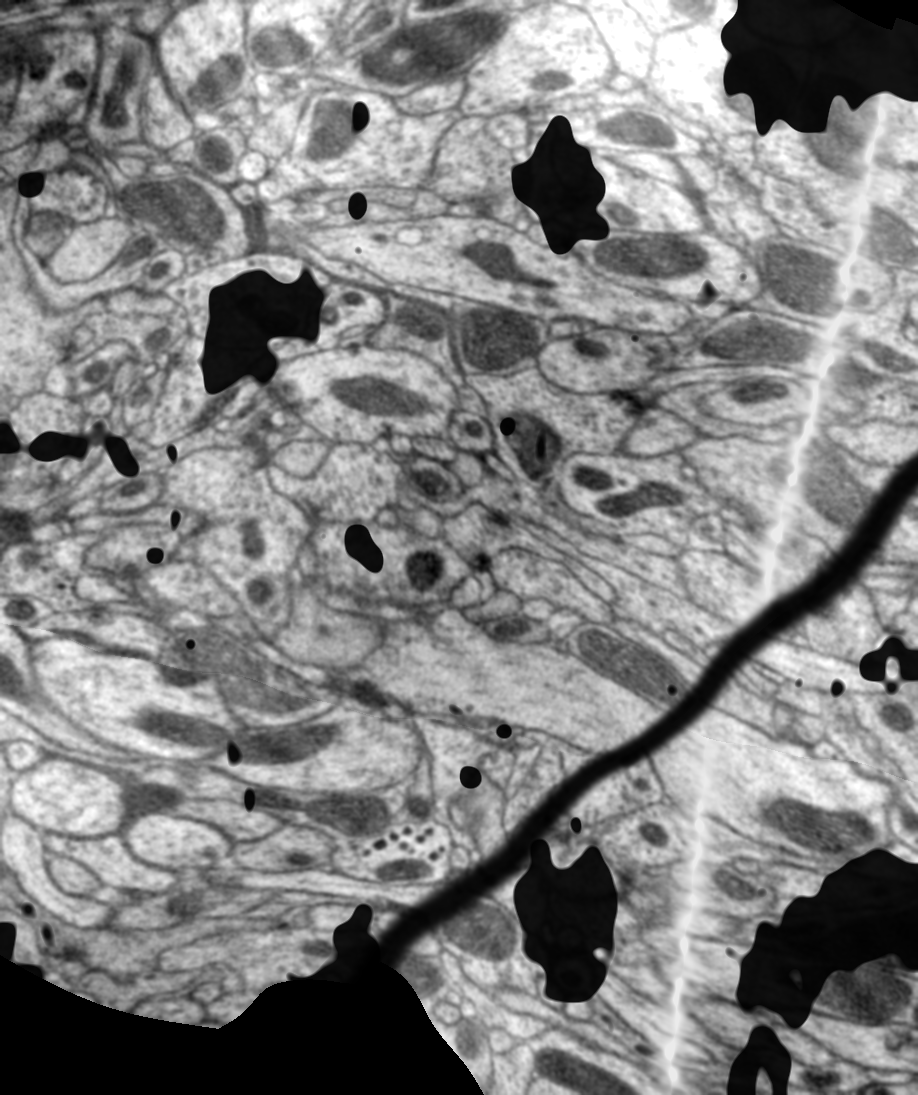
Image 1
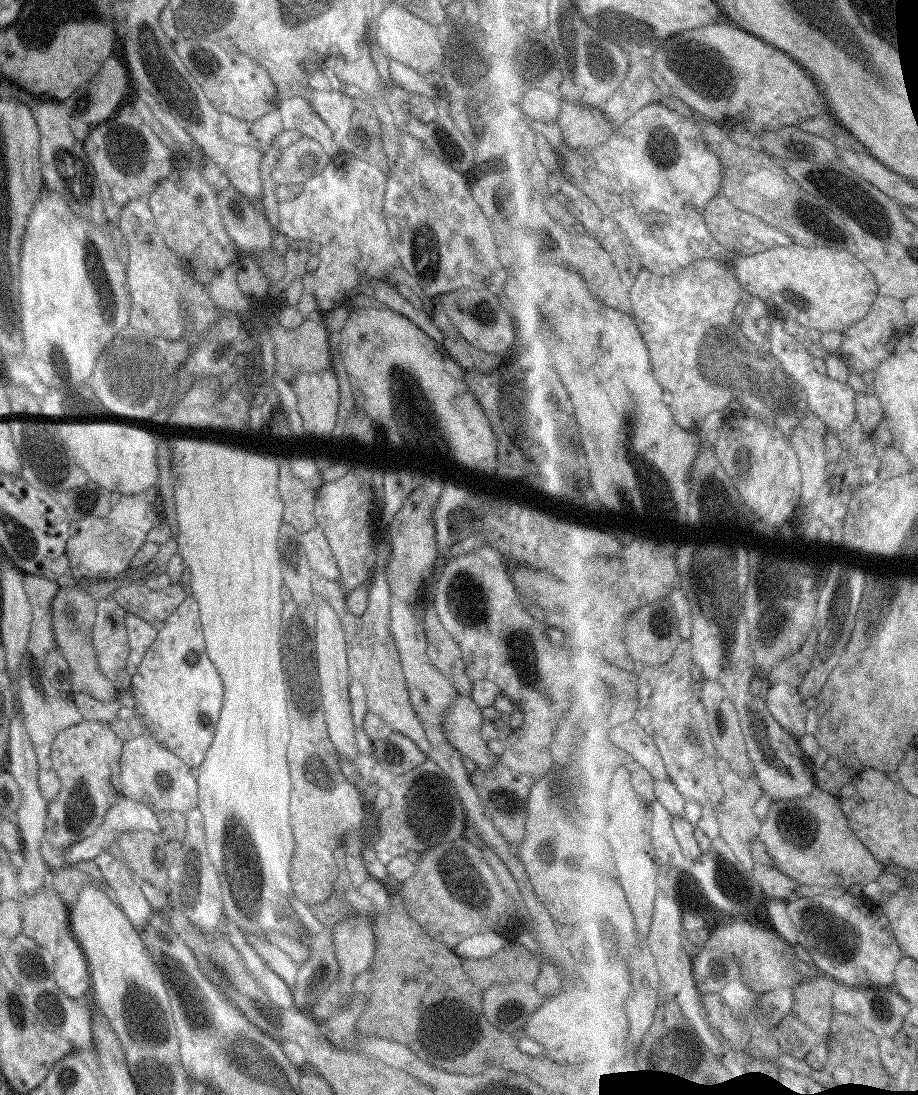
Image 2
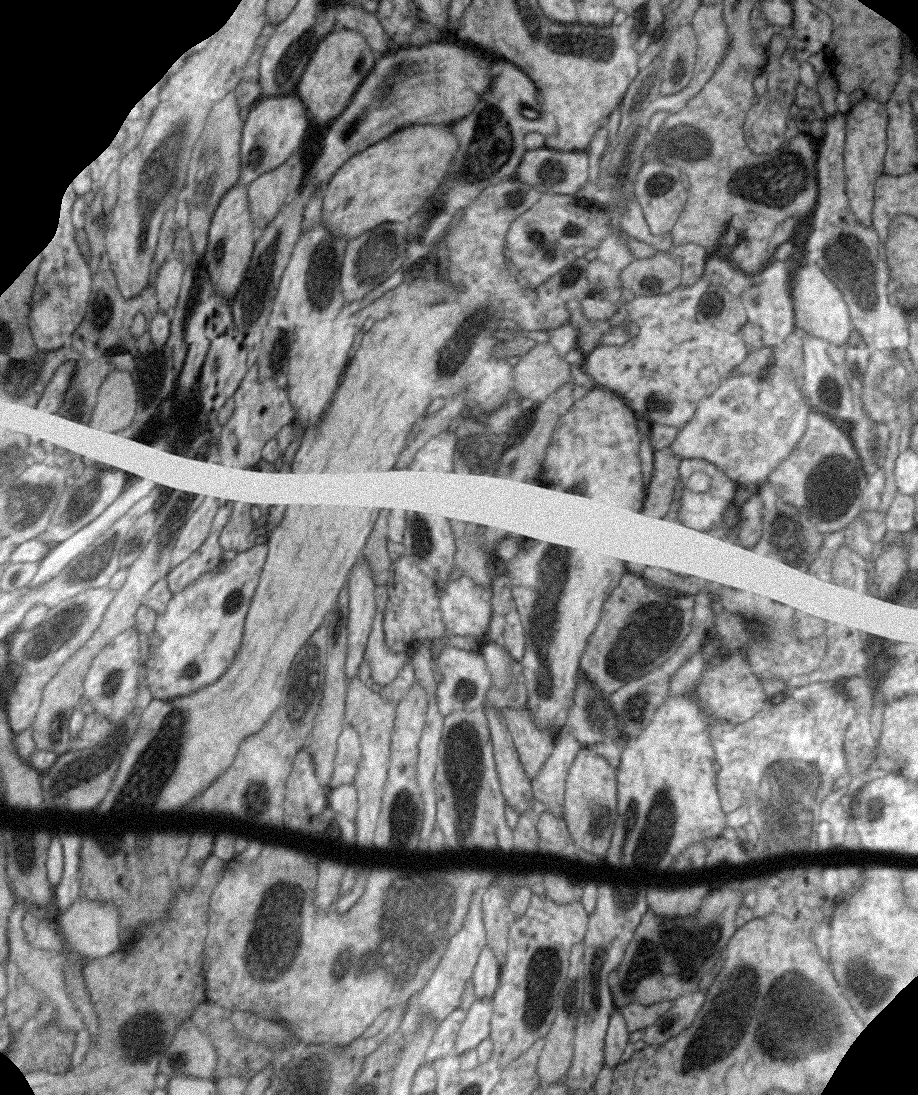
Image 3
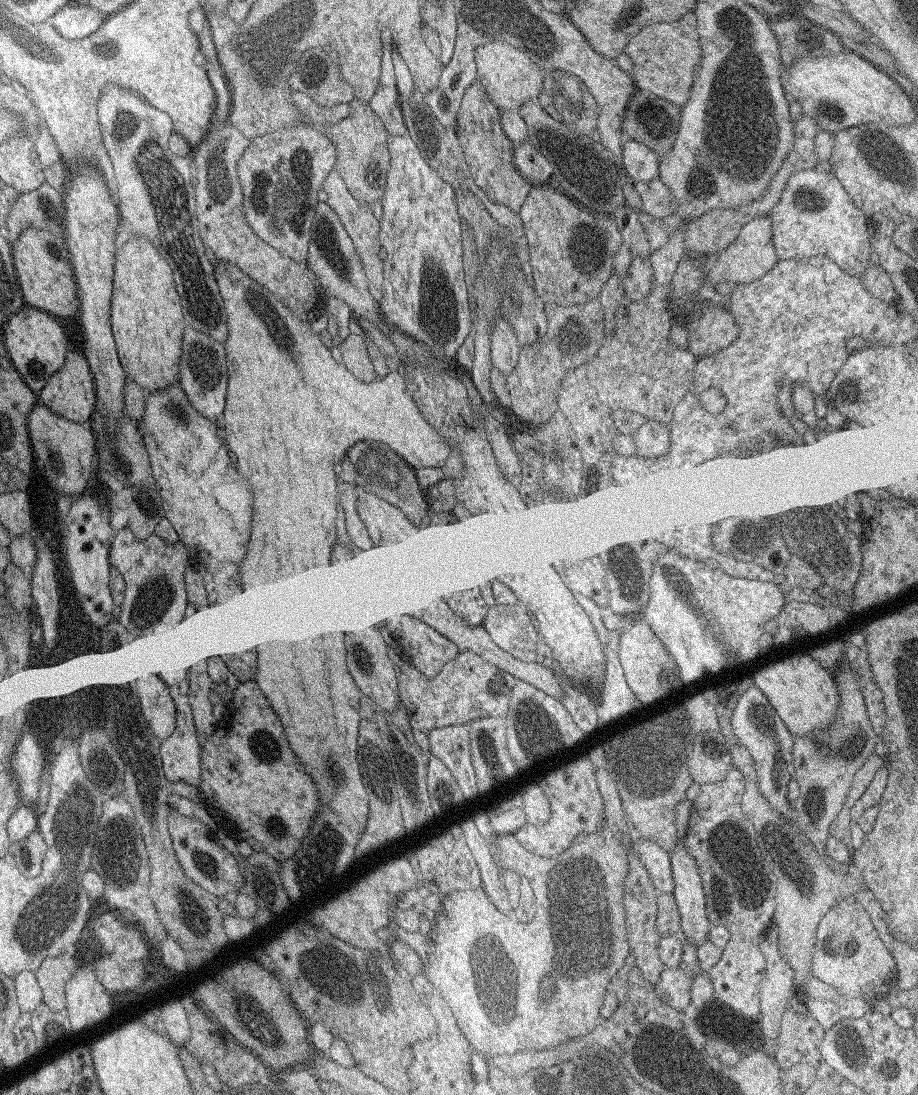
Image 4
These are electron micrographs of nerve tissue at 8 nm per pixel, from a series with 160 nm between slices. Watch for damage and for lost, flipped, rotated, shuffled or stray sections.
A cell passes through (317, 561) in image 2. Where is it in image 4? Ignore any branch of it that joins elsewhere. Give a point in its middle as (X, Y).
(471, 687)

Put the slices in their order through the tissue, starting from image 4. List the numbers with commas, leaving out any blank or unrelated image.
4, 3, 2, 1

